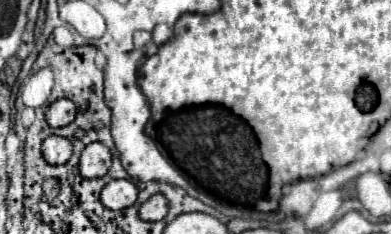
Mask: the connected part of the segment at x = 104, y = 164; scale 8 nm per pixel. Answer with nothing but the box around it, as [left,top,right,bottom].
[80,142,112,178]

